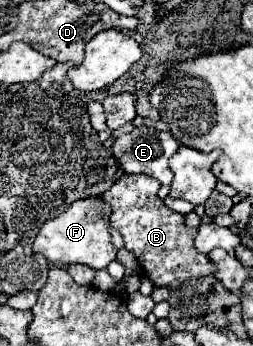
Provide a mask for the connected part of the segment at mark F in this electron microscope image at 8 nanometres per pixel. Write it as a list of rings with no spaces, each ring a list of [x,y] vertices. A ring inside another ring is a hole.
[[[100,198],[78,200],[64,214],[56,216],[56,220],[44,222],[40,234],[34,240],[34,252],[40,252],[50,262],[86,264],[94,270],[106,268],[116,258],[116,248],[108,232],[110,214],[112,214],[110,206]]]

